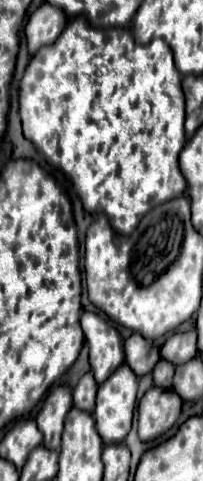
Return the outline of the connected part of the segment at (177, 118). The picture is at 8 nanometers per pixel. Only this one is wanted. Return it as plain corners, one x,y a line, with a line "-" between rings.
74,17
68,21
64,33
52,45
44,45
44,49
36,51
36,55
28,63
26,73
20,81
20,117
22,117
24,137
28,141
32,141
32,145
36,145
36,149
52,165
60,167
70,177
70,181
72,181
76,193
80,195
84,209
88,213
106,213
108,219
112,221
112,229
128,235
128,233
132,233
132,229
136,229
138,221
154,205
160,205
168,199
174,199
186,191
186,181
184,181
184,175
180,173
180,167
178,167
178,155
186,143
186,137
184,137
184,95
180,89
180,81
182,81
182,75
174,67
172,51
164,41
152,39
148,45
140,45
134,41
134,37
128,29
106,29
106,33
104,33
104,31
88,25
88,21
84,21
84,17

